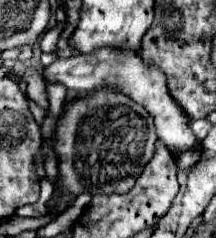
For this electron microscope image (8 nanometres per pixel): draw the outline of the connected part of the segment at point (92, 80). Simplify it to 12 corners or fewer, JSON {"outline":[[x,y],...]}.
{"outline":[[138,52],[58,58],[48,82],[76,94],[112,84],[148,108],[166,146],[200,146],[164,74]]}

